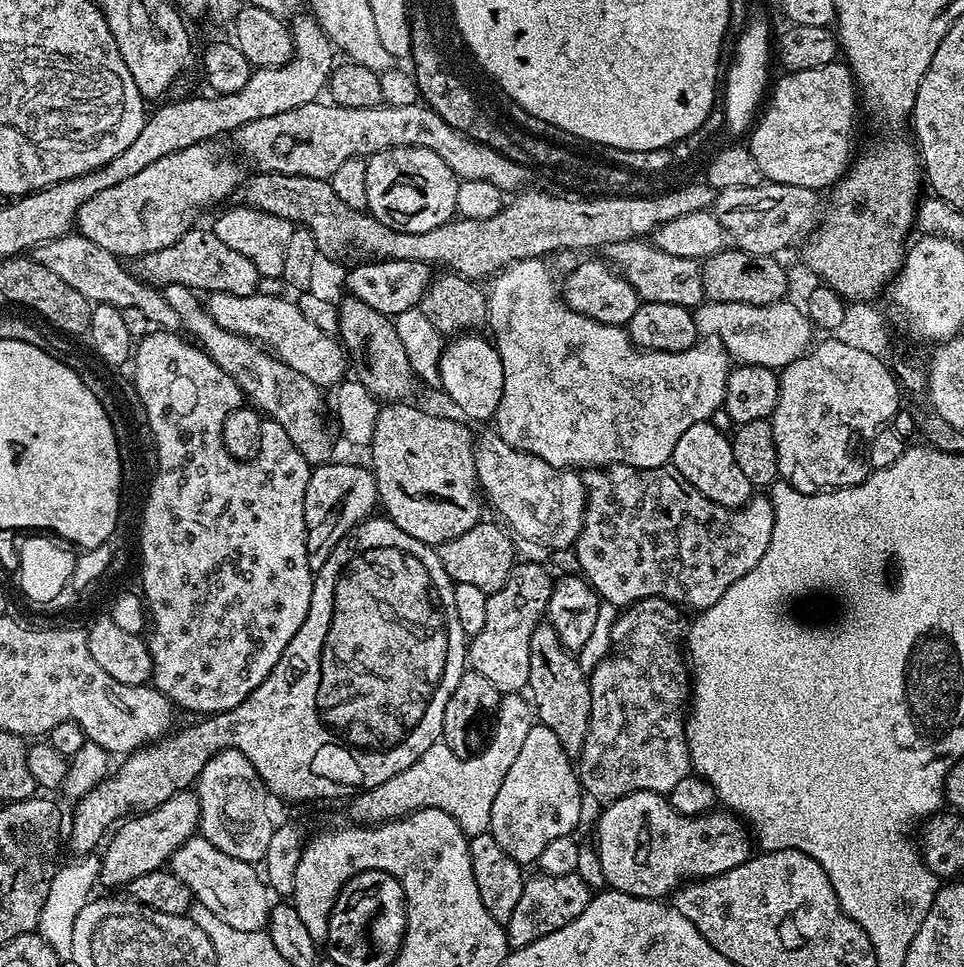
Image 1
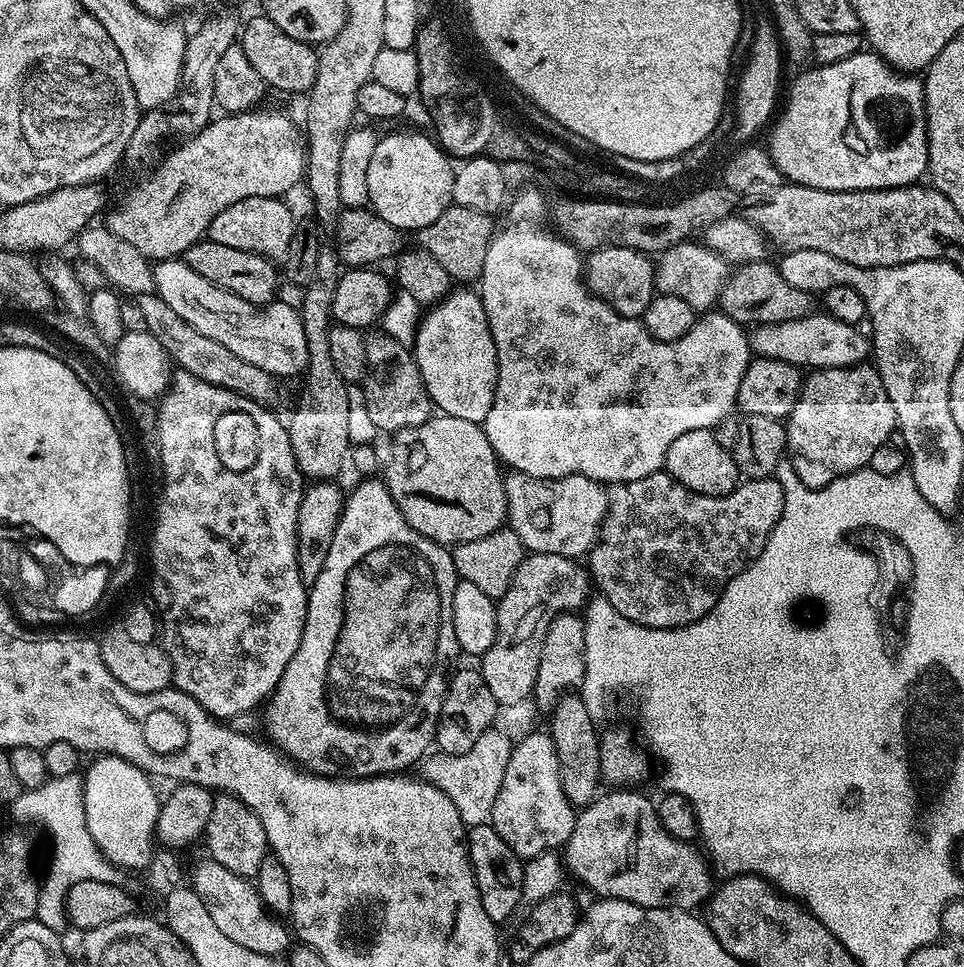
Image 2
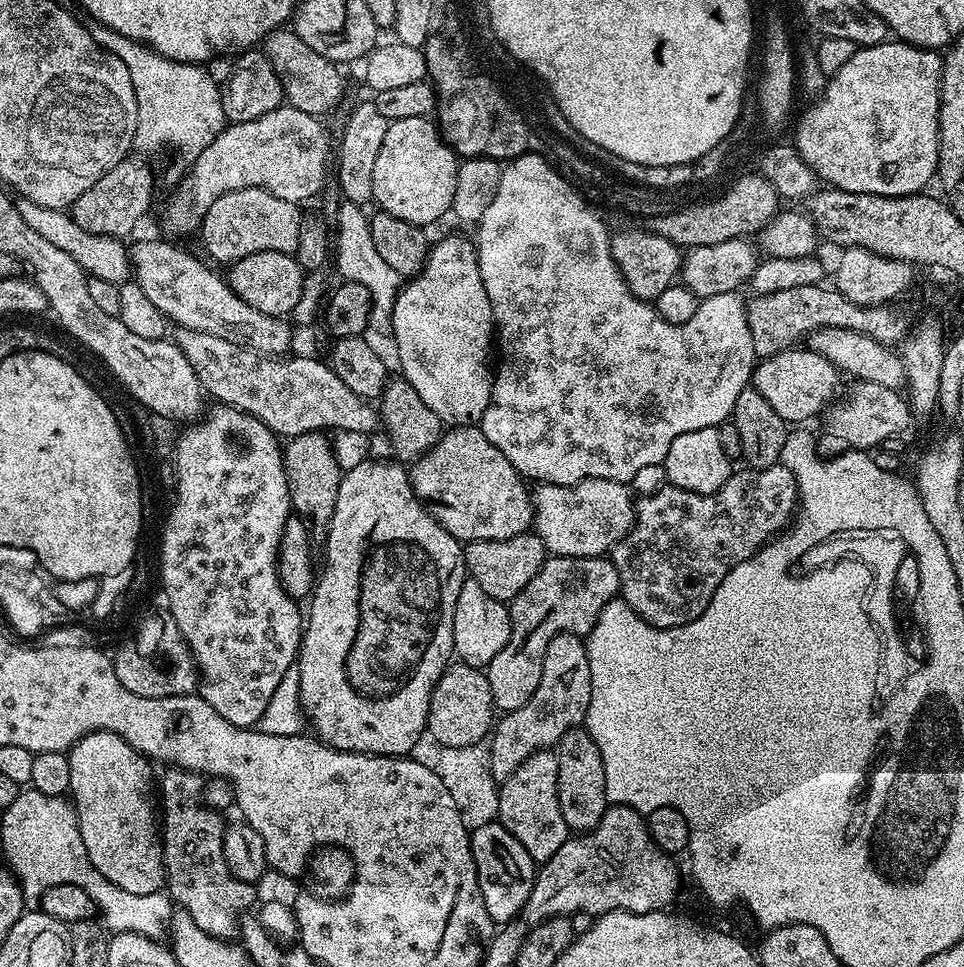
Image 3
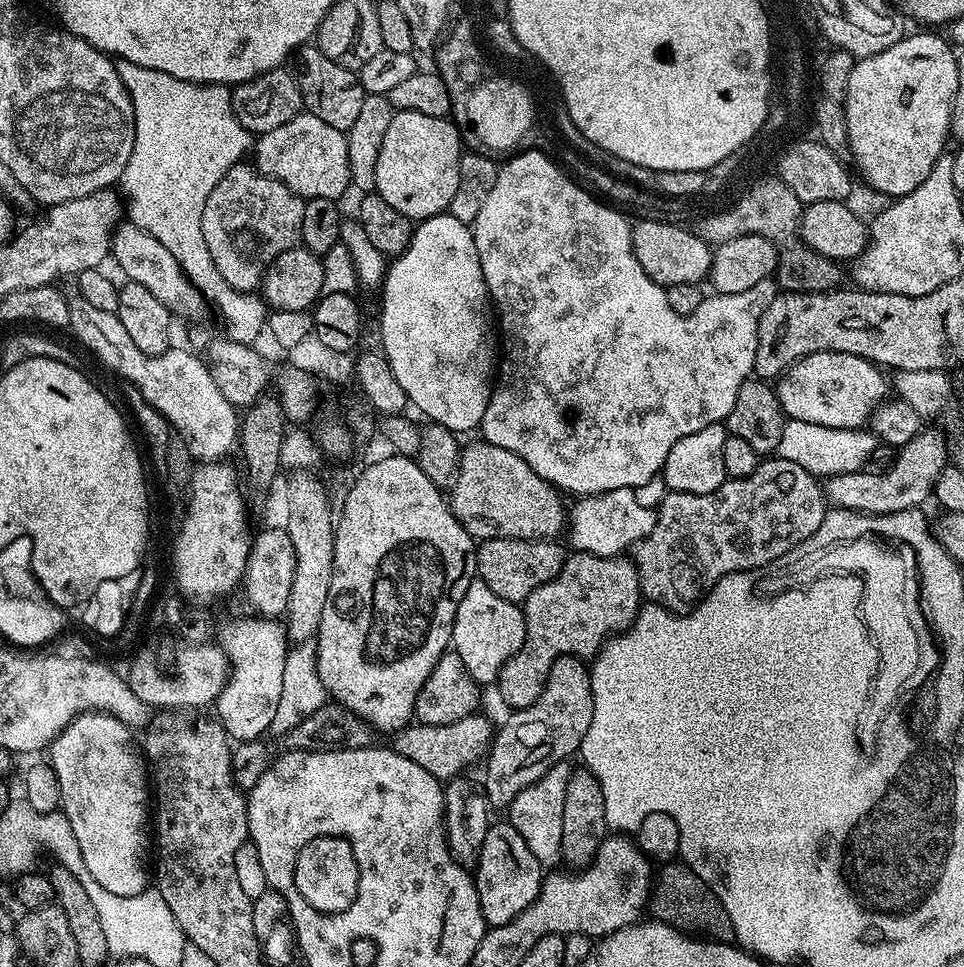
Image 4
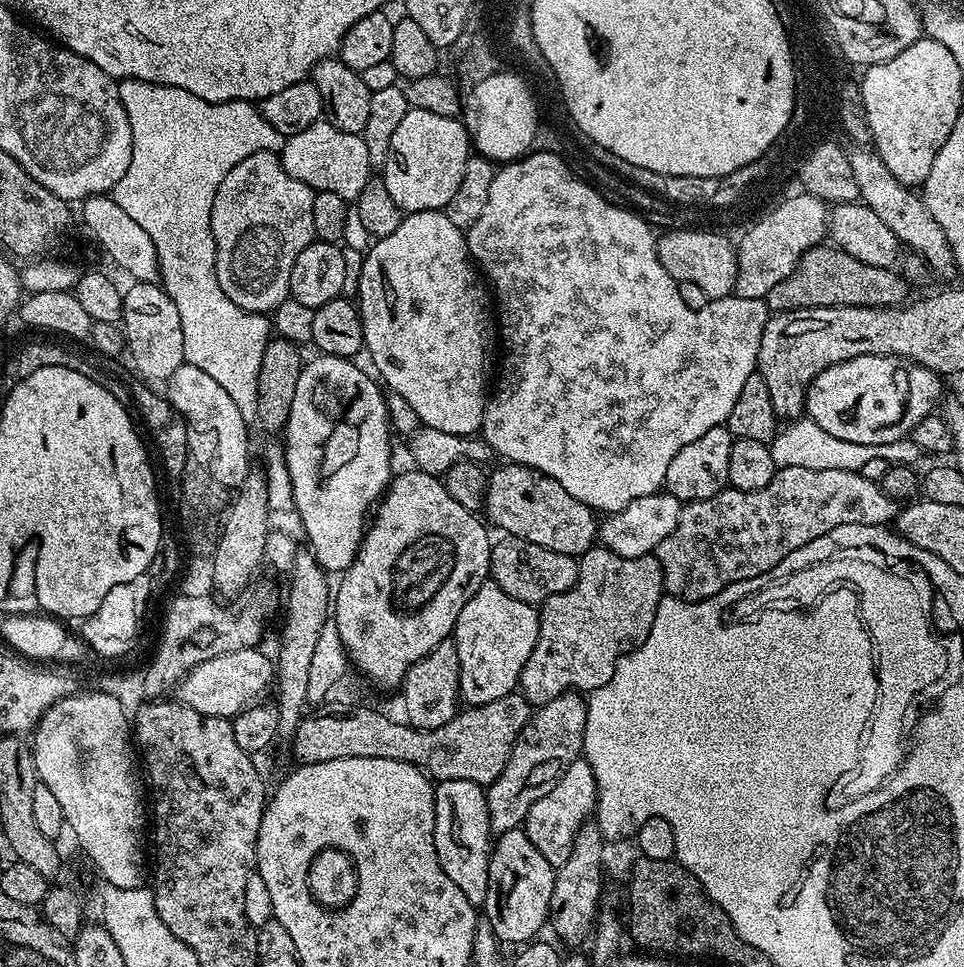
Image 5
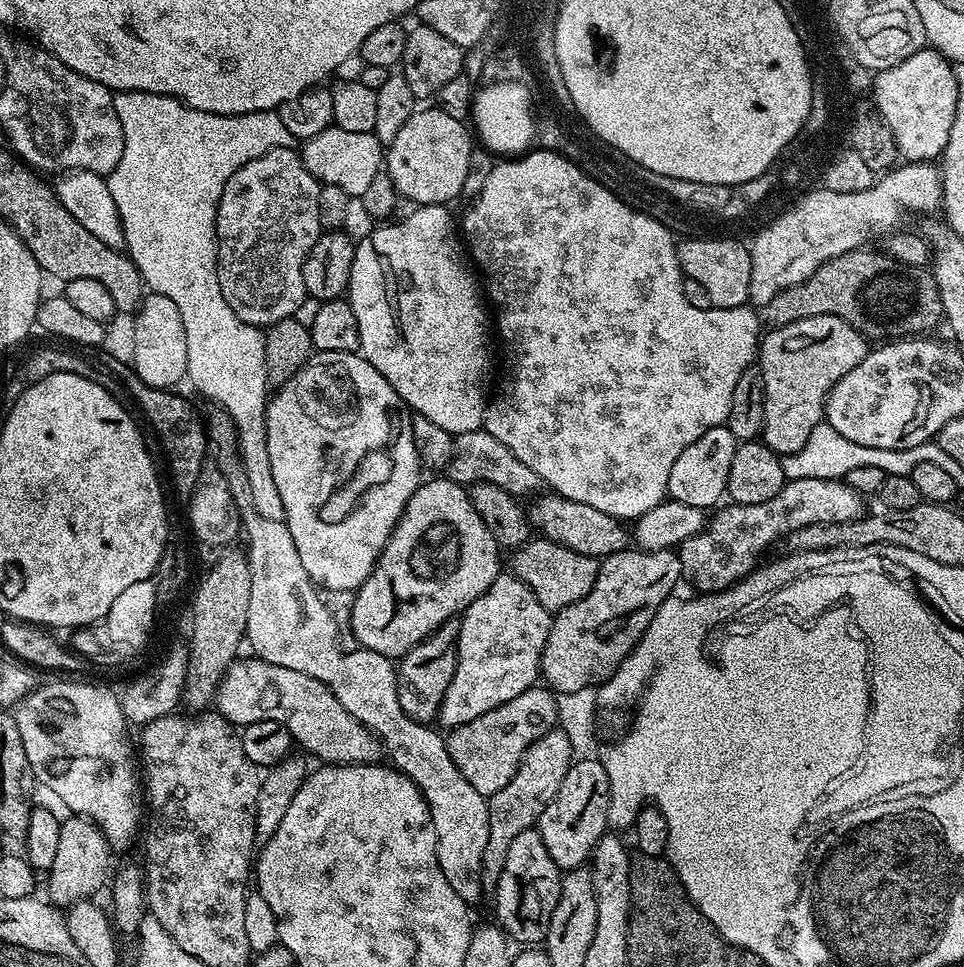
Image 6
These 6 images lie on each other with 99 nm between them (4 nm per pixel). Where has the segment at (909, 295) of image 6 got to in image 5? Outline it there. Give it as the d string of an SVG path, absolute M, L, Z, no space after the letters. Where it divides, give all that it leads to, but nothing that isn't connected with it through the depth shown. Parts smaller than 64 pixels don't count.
M821 242L802 254L794 270L780 283L778 294L767 297L766 303L769 313L775 314L818 306L894 308L908 299L908 284L896 270L858 262L831 243Z

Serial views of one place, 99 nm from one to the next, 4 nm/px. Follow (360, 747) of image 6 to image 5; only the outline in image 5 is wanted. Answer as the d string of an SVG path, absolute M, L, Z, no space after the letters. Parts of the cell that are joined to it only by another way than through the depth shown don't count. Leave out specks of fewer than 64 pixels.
M259 647L243 648L230 654L218 654L218 658L206 658L206 662L198 662L198 666L191 668L176 685L175 699L198 710L198 714L225 718L240 715L245 708L253 707L263 697L260 695L274 684L273 661L267 660L260 651Z

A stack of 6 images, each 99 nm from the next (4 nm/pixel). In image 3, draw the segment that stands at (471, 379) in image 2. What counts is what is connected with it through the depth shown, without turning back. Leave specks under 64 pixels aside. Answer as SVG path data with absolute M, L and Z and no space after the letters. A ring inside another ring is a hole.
M448 236L437 244L435 241L424 268L410 285L416 292L429 292L432 304L415 304L404 292L398 295L390 336L396 339L396 356L404 371L401 373L414 390L418 390L418 398L422 398L442 422L448 422L452 416L452 384L460 384L459 423L479 425L486 406L492 401L494 325L475 247L460 236ZM424 315L436 315L436 324L428 320L416 324L416 316Z

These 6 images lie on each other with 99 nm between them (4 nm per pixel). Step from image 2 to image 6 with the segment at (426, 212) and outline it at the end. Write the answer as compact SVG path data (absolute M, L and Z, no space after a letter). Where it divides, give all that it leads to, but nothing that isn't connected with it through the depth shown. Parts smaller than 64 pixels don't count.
M438 106L423 108L406 118L406 126L398 130L398 138L387 145L386 171L394 182L397 193L403 199L405 196L406 199L413 200L413 205L447 205L448 200L463 193L474 136L465 121L450 118L450 114L446 114Z

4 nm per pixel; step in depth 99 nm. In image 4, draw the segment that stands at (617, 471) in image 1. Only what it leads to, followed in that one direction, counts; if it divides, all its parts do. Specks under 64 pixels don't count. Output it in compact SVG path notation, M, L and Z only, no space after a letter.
M764 458L761 459L758 470L754 470L754 474L737 480L729 478L725 480L722 486L718 486L718 490L714 490L710 494L686 494L685 492L669 491L668 497L661 504L658 504L654 530L650 535L643 536L630 552L630 559L638 570L643 599L653 604L661 604L669 612L681 614L690 612L709 592L715 589L717 584L728 576L732 576L736 572L755 572L756 569L765 568L767 564L773 564L778 558L787 555L790 550L794 550L798 545L805 543L806 538L810 538L814 534L814 530L818 530L818 526L822 526L822 522L828 517L830 505L828 505L827 498L824 497L824 488L820 484L823 483L802 466L798 466L798 462L786 462L779 458Z

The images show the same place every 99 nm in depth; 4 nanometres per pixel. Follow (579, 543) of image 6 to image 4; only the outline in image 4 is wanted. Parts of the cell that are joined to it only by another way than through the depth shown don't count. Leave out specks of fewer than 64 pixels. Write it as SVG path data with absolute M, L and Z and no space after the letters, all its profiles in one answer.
M477 442L460 453L460 469L450 490L454 518L477 541L494 538L556 540L566 528L565 497L546 482L518 454L502 446Z

